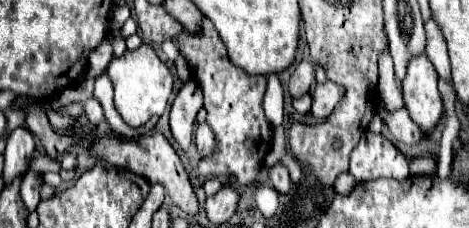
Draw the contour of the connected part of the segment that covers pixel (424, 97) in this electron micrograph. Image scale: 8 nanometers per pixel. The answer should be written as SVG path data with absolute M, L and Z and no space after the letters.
M424 53L410 59L402 89L410 117L424 133L432 131L442 115L442 97L438 97L438 73Z

